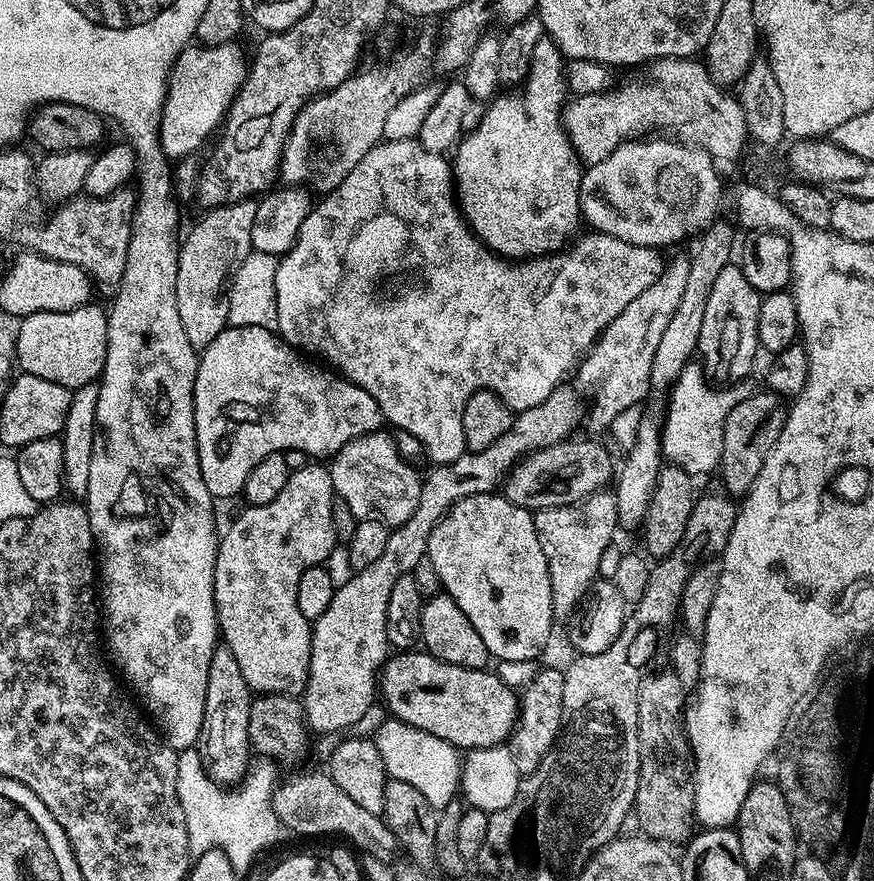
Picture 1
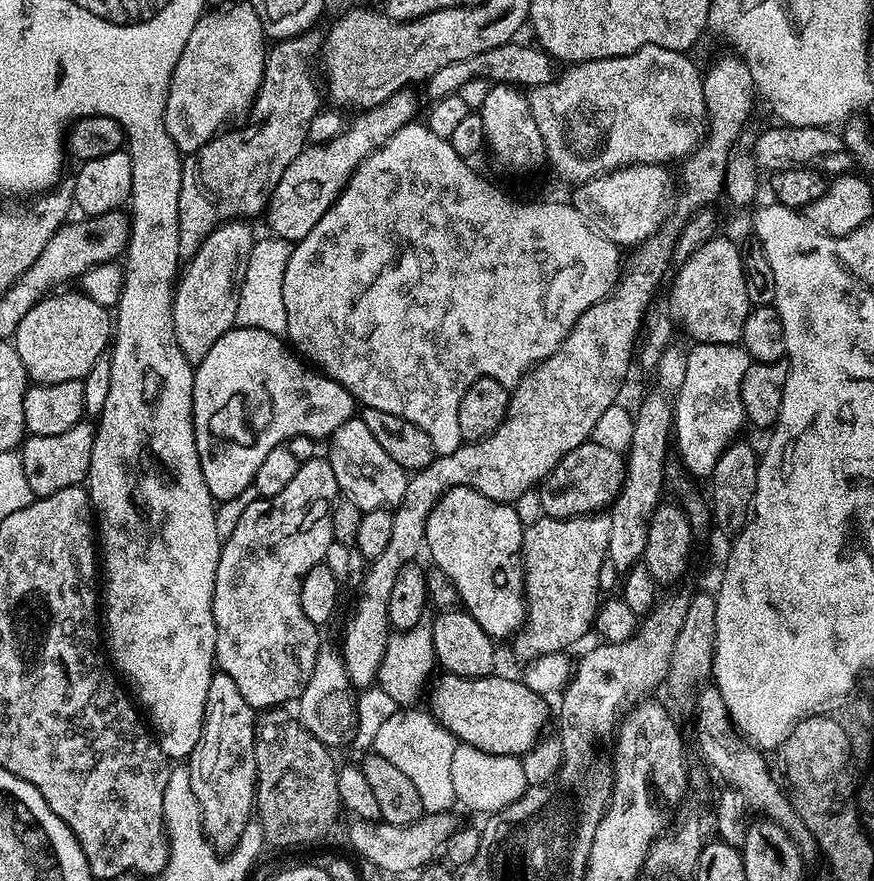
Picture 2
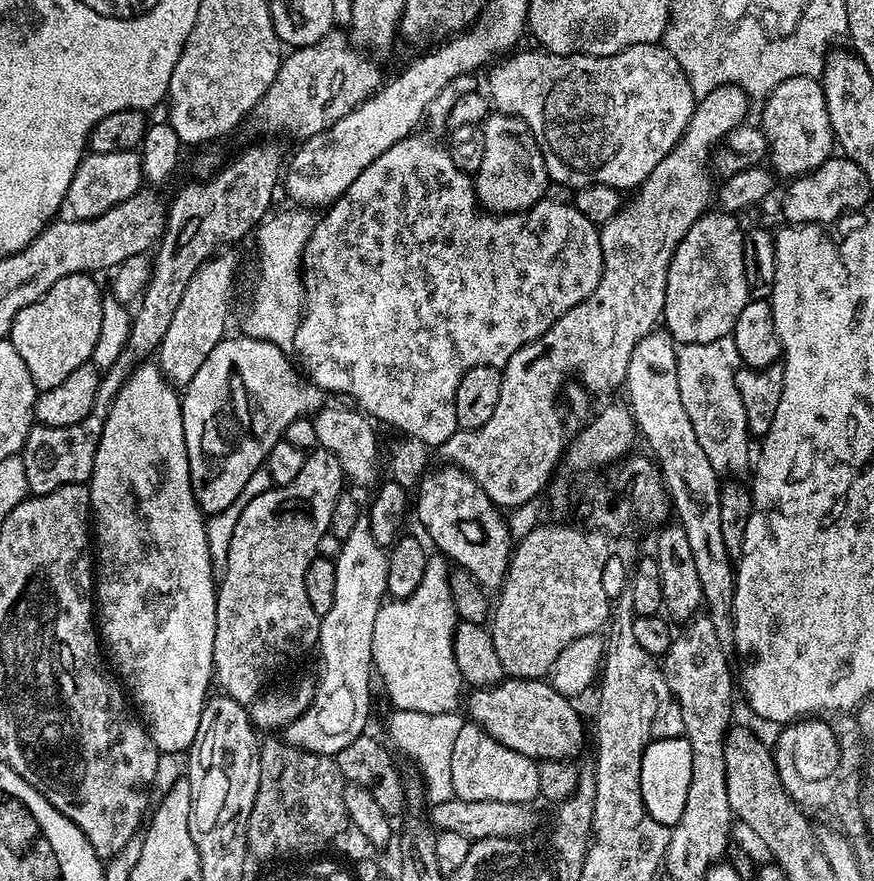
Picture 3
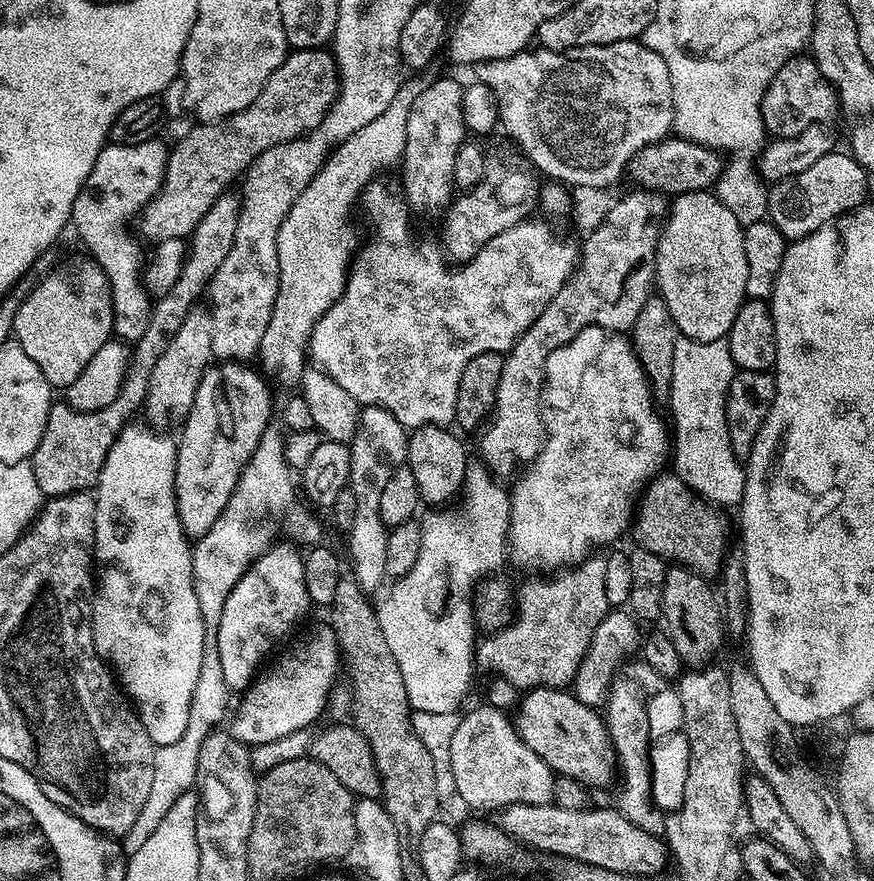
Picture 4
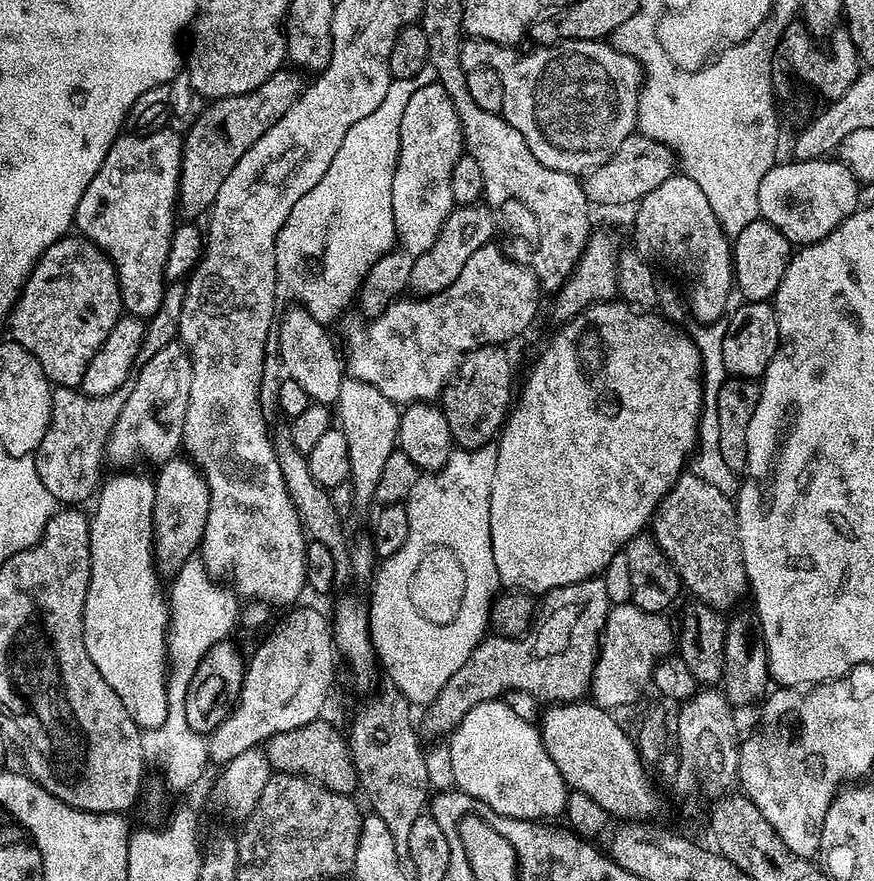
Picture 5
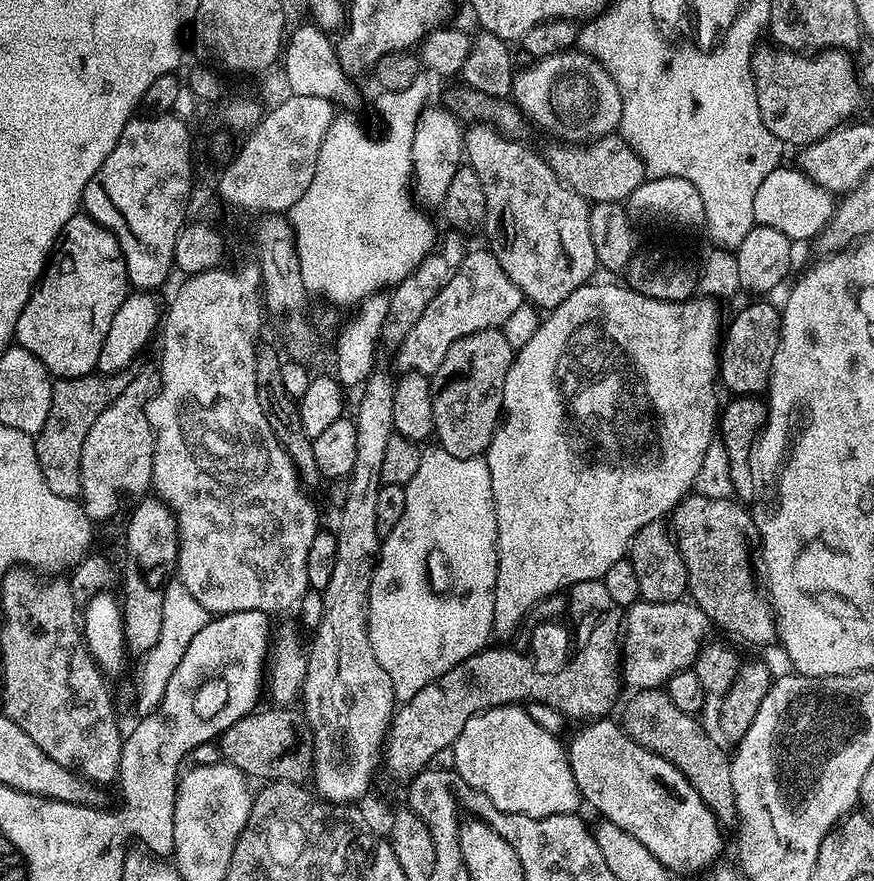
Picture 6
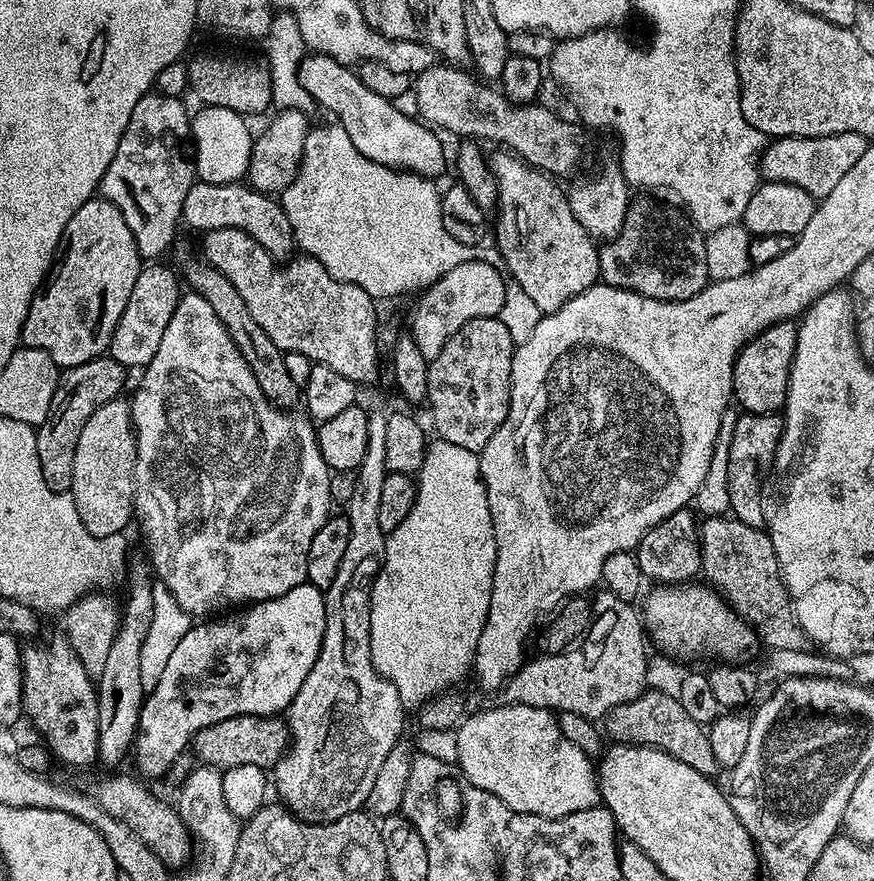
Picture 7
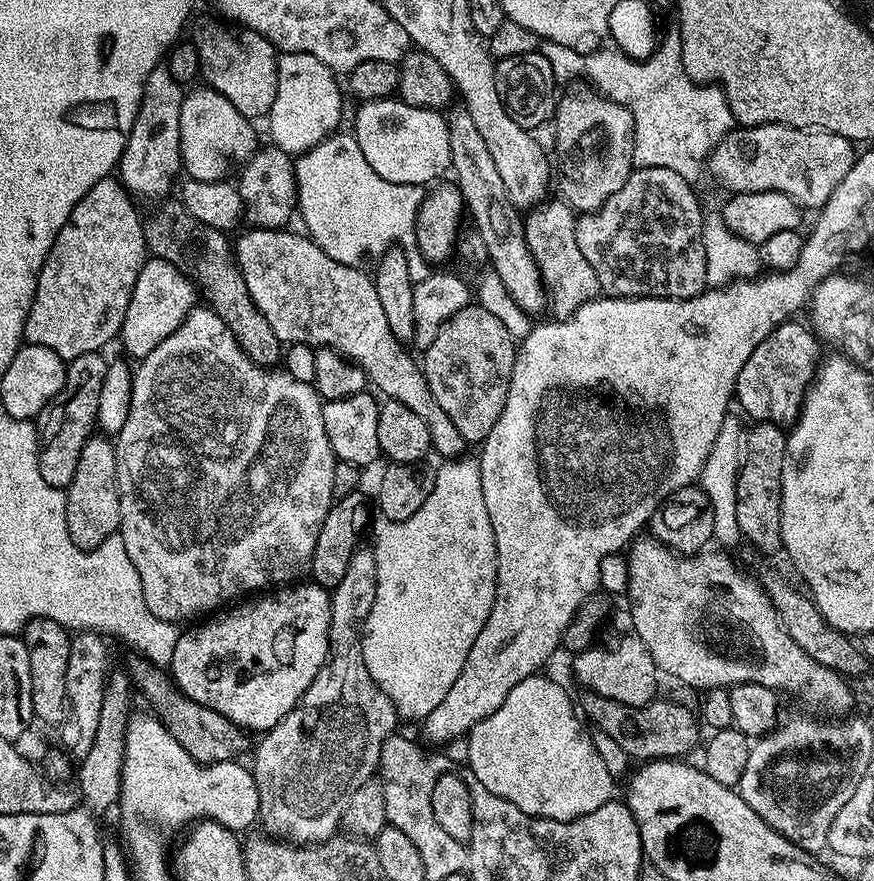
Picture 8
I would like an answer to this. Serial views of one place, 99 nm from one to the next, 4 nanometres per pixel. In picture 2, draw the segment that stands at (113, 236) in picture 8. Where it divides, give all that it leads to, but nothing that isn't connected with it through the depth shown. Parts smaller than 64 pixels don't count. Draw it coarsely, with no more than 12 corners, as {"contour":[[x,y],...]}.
{"contour":[[83,291],[45,295],[14,347],[37,384],[83,380],[114,336]]}

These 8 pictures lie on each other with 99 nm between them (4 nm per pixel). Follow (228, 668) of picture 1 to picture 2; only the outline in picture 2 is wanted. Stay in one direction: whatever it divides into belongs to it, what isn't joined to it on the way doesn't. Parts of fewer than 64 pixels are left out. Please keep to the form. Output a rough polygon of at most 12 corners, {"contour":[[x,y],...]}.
{"contour":[[216,670],[186,761],[204,835],[233,848],[254,816],[257,713]]}

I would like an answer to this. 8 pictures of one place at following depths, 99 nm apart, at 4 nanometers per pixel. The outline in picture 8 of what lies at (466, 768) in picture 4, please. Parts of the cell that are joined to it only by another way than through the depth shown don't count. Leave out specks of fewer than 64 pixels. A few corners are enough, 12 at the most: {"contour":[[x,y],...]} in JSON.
{"contour":[[544,674],[473,726],[466,764],[547,820],[613,799],[577,705]]}

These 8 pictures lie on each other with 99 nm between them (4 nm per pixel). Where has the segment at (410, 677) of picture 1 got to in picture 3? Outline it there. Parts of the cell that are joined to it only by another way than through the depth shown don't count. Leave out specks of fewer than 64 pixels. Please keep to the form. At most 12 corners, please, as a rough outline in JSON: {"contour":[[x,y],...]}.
{"contour":[[547,679],[471,694],[471,723],[537,762],[584,748],[576,704]]}

